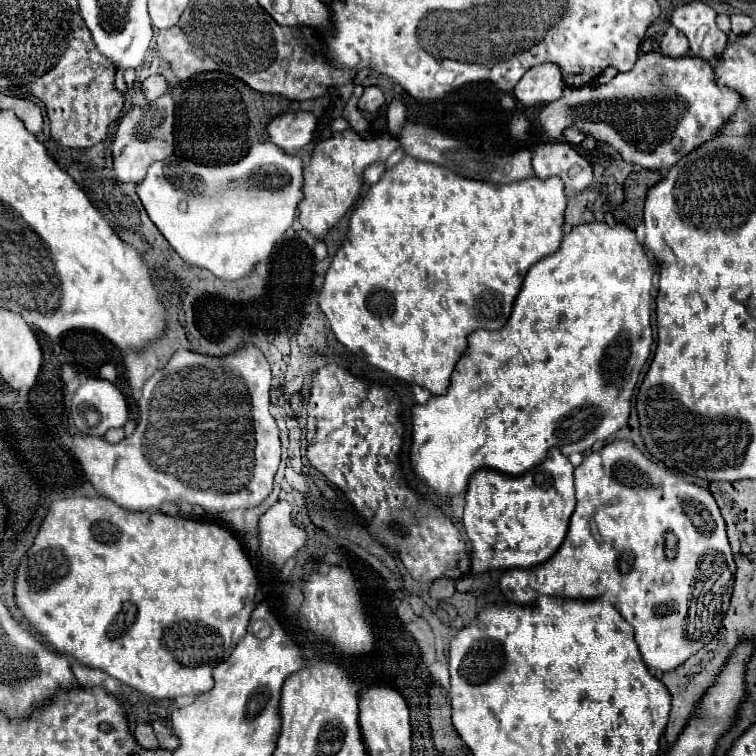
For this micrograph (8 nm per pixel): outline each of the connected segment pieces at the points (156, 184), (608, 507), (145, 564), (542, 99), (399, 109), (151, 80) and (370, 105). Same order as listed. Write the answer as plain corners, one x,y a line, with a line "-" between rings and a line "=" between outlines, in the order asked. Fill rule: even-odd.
264,141
254,143
248,149
248,155
230,165
198,165
194,161
172,155
148,169
136,193
152,223
184,261
208,269
218,279
236,281
246,277
256,263
268,259
272,249
282,241
286,229
294,223
296,207
302,201
302,187
302,159
284,153
270,141
=
616,439
600,451
584,455
582,465
574,469
574,486
578,503
560,551
538,567
506,571
500,579
502,593
514,603
528,603
540,595
570,599
614,595
618,613
634,627
634,639
644,663
652,671
676,669
718,633
734,587
736,563
712,493
656,465
628,439
=
70,497
70,499
58,499
50,505
40,531
34,539
34,545
30,547
28,555
22,559
18,567
16,577
16,603
22,609
24,617
36,627
36,631
58,651
64,655
70,655
72,659
78,659
80,663
102,669
114,679
130,685
132,689
138,689
144,695
150,695
154,699
174,699
180,695
200,695
214,687
212,669
226,661
232,653
234,645
246,635
250,613
256,605
256,593
258,593
258,575
252,567
248,555
244,553
240,541
230,533
230,529
210,523
210,521
194,521
186,517
172,517
164,515
162,511
142,511
134,513
128,509
122,509
120,505
114,505
114,501
104,497
=
538,65
518,81
514,87
514,97
522,109
542,107
558,97
562,97
562,73
558,73
556,65
=
392,99
388,103
388,133
392,137
398,139
398,131
400,131
400,125
404,125
404,119
406,119
404,103
398,99
=
152,75
142,83
142,91
144,91
148,103
152,103
152,101
156,101
160,95
164,95
168,91
168,83
166,83
166,79
162,75
=
372,85
372,87
366,87
364,93
362,93
362,97
358,99
358,109
362,113
374,113
374,111
378,111
382,107
384,101
386,101
386,97
384,97
382,89

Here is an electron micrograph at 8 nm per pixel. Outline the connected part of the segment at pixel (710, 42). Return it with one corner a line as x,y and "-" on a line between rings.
690,1
676,7
670,23
688,37
692,55
706,61
720,57
728,43
726,33
716,27
716,11
706,1

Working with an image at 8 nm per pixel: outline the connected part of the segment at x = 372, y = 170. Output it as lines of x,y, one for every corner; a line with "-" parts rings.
374,163
374,165
370,165
370,167
366,169
366,173
364,173
364,183
366,183
366,185
376,183
376,181
382,177
382,173
384,173
384,163

